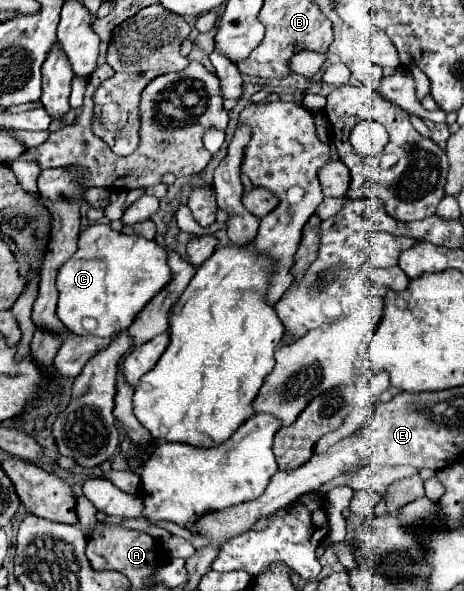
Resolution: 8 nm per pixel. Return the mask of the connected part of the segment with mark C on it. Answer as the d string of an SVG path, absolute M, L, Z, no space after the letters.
M95 224L81 232L79 252L75 252L59 270L57 316L73 334L107 338L127 330L141 308L145 308L171 278L167 250L155 240L127 236L109 226Z

